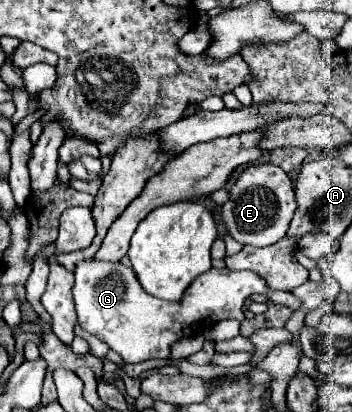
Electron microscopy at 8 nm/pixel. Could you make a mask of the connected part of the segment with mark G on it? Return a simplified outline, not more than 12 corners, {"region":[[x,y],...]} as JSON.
{"region":[[80,261],[84,331],[124,363],[244,319],[250,295],[300,309],[254,271],[210,269],[182,299],[144,291],[132,267]]}

